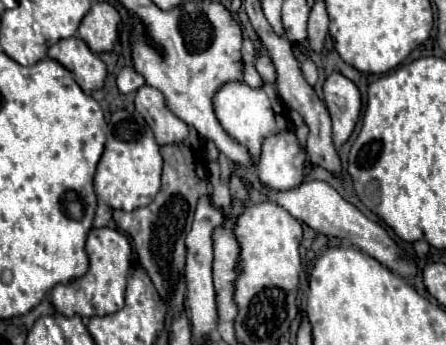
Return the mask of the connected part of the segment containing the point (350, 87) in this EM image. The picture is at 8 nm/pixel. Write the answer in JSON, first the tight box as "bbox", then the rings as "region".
{"bbox":[323,72,361,148],"region":[[[331,72],[323,84],[323,102],[333,120],[335,148],[339,148],[347,142],[357,124],[361,112],[361,92],[341,72]]]}

